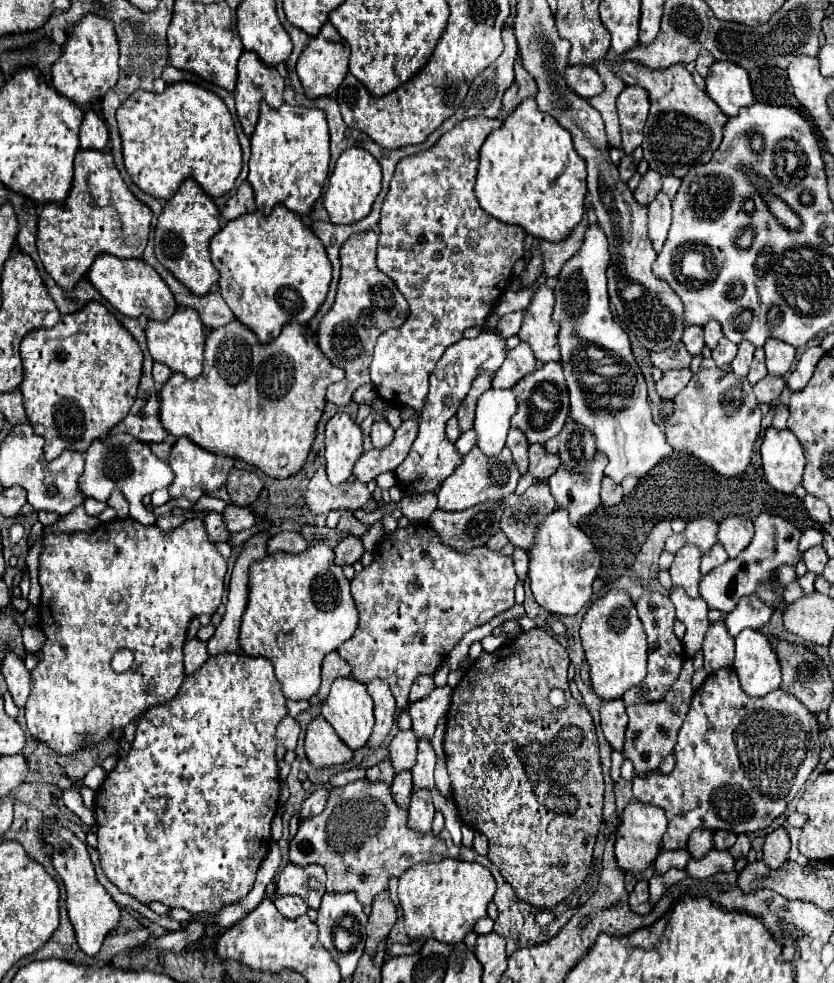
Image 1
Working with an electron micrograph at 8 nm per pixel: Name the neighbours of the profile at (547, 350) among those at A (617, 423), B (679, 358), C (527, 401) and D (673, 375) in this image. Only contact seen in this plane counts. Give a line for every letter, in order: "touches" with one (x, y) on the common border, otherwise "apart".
A: touches (556, 324)
B: apart
C: touches (549, 362)
D: apart

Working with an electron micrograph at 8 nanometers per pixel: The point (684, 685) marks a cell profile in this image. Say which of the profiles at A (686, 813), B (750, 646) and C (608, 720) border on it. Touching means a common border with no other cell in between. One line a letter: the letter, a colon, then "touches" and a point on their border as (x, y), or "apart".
A: touches (683, 721)
B: apart
C: touches (626, 728)

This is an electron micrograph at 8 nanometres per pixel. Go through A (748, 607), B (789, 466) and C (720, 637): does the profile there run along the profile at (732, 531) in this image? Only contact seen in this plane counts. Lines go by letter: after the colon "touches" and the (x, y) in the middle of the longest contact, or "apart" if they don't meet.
A: apart
B: apart
C: apart

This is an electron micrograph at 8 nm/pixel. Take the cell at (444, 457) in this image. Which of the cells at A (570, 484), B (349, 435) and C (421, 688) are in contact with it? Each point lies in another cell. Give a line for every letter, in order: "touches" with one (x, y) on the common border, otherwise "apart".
A: apart
B: apart
C: apart

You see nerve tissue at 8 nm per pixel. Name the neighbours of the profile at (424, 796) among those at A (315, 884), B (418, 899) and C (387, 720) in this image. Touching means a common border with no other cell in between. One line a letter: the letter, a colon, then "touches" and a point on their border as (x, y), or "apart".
A: apart
B: apart
C: apart

